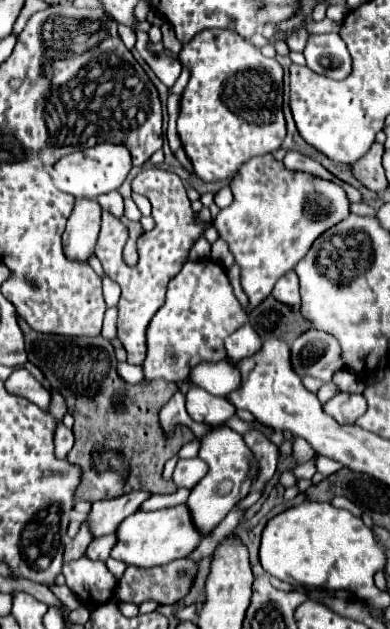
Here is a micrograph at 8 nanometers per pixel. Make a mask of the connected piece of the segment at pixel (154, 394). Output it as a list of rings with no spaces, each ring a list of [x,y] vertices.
[[[21,317],[19,327],[25,335],[27,359],[41,369],[49,383],[61,391],[69,413],[75,417],[75,445],[67,461],[83,469],[83,481],[77,497],[85,501],[113,499],[129,491],[145,489],[151,493],[173,493],[173,481],[163,479],[163,465],[177,451],[193,441],[187,427],[177,427],[173,437],[165,437],[159,427],[161,407],[177,393],[177,383],[155,379],[141,385],[129,385],[117,375],[115,347],[109,339],[97,337],[65,337],[33,331]]]

